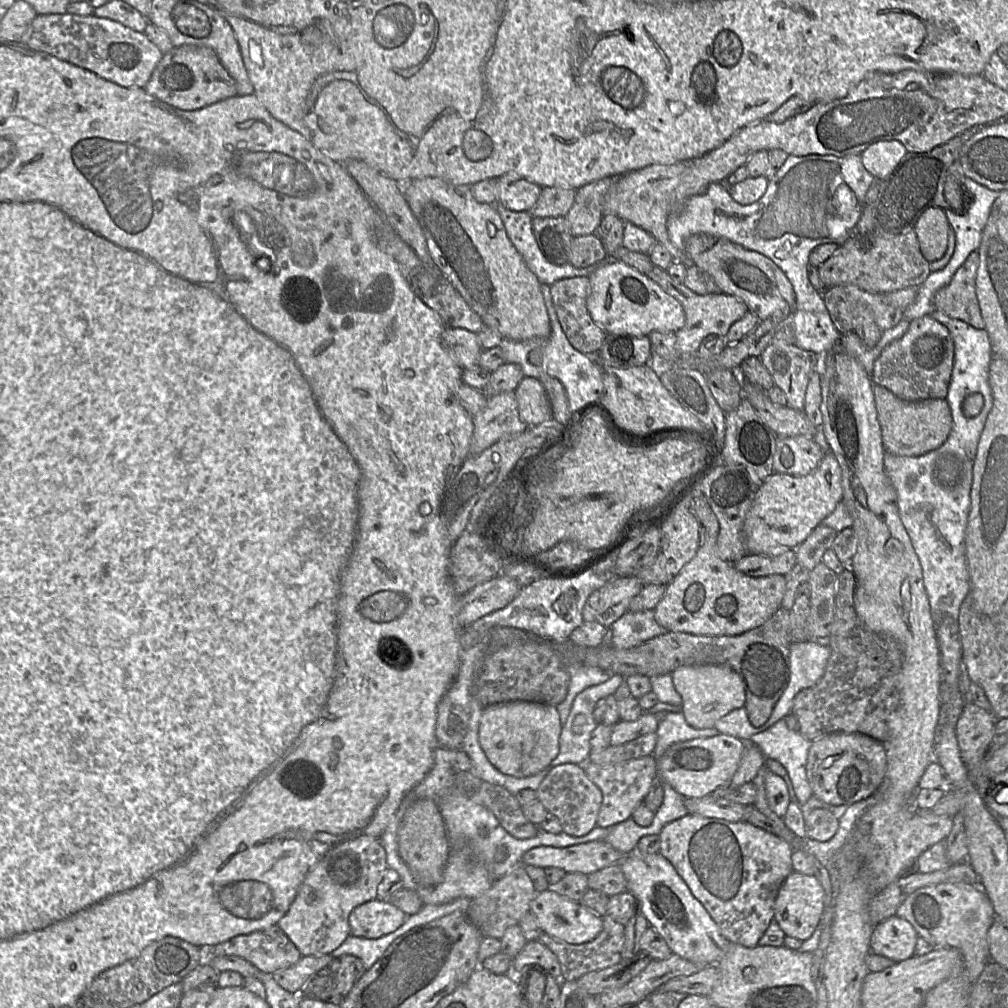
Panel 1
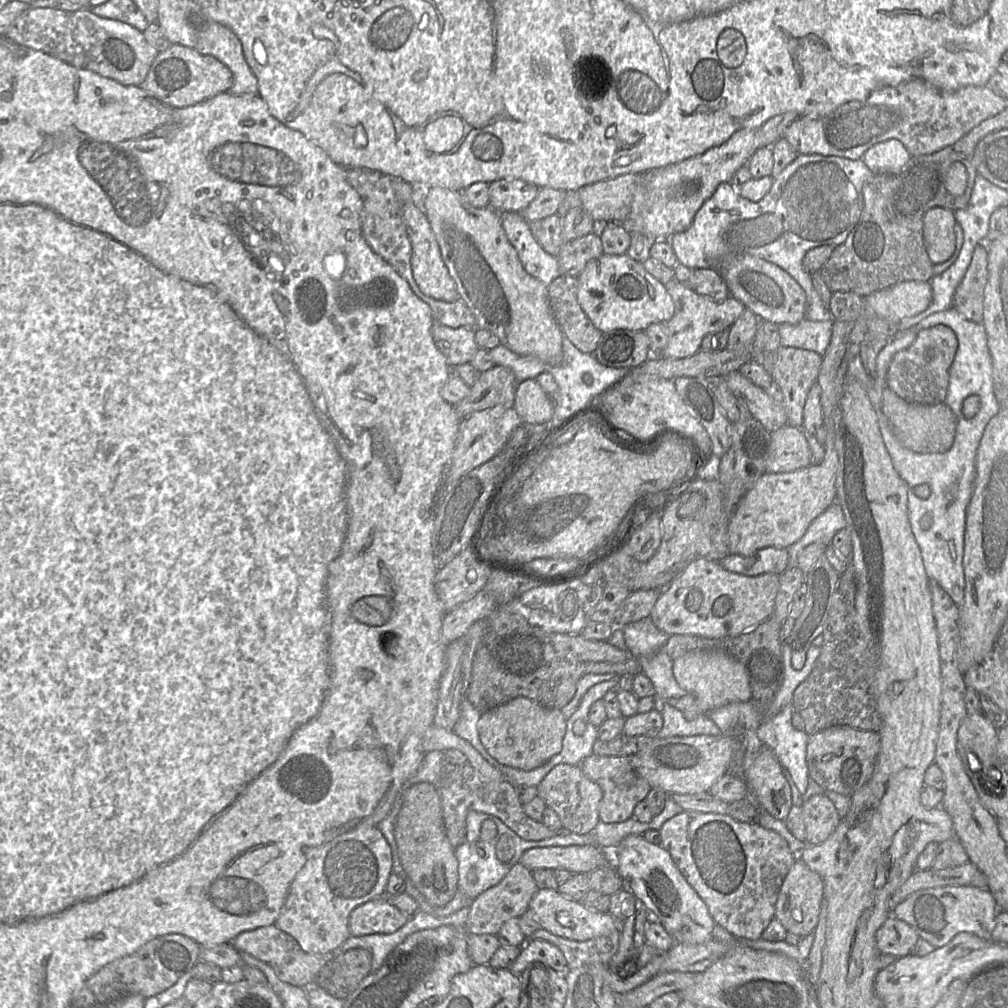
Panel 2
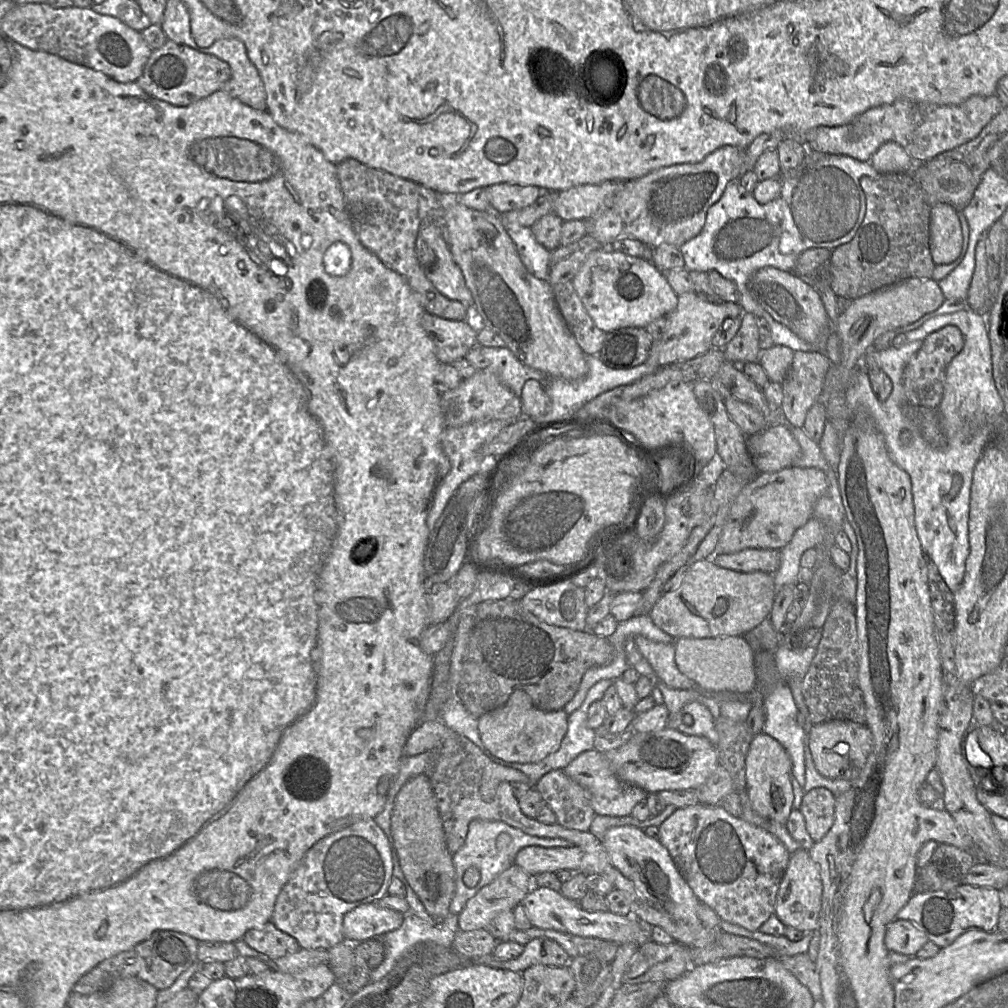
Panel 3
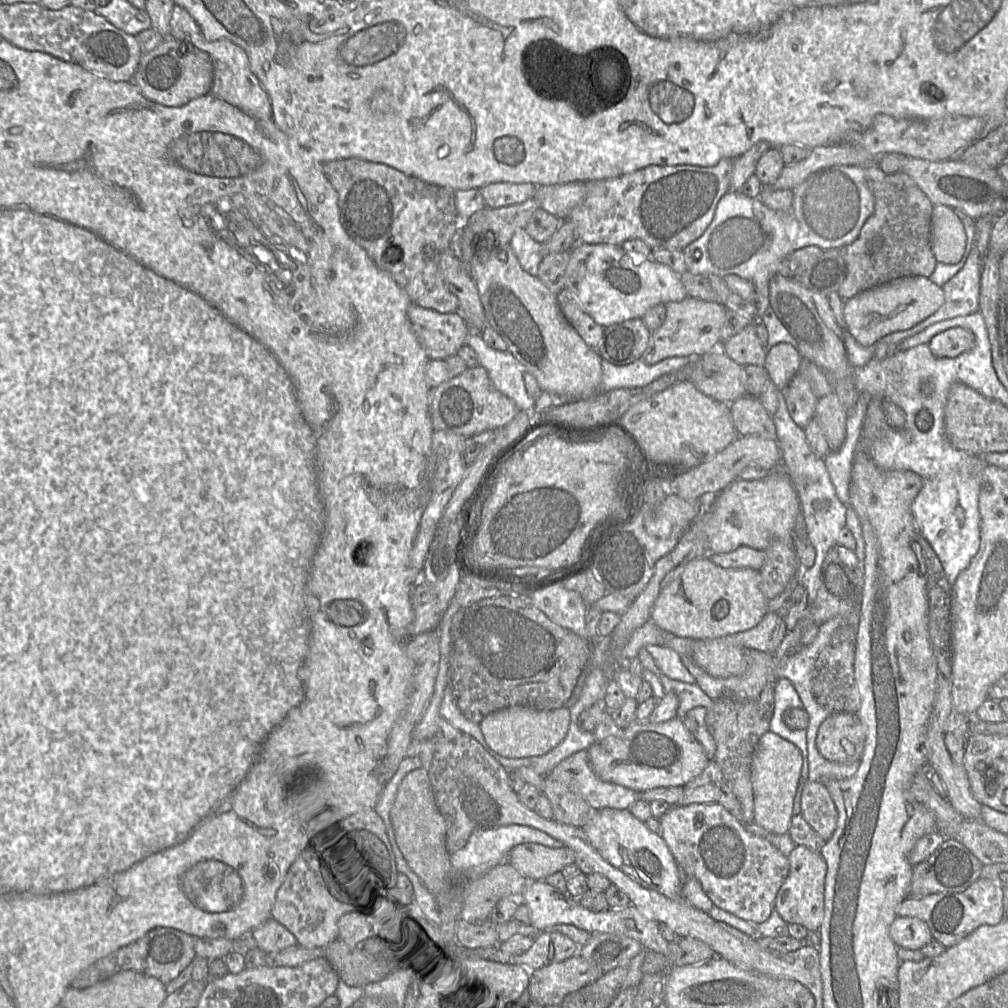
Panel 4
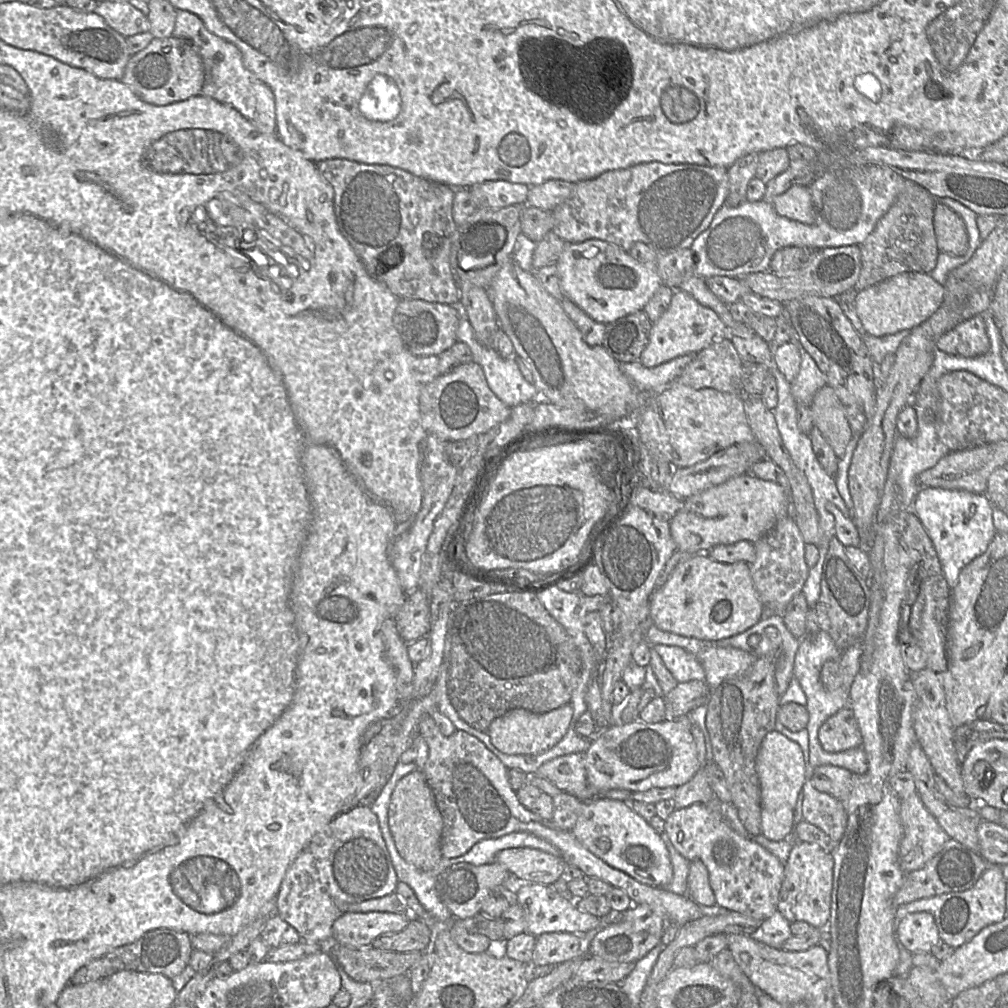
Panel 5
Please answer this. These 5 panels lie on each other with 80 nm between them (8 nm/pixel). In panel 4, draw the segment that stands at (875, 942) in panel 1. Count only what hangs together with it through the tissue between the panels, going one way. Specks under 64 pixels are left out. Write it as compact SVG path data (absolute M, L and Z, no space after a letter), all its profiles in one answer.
M897 916L889 928L889 935L898 948L921 950L933 940L928 925L916 917Z

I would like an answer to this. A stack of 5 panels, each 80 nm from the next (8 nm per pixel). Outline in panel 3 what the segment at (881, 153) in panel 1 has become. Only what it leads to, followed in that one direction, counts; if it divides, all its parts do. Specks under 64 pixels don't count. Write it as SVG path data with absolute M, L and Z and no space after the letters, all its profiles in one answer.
M896 142L881 145L871 156L869 162L881 174L910 173L915 165L907 151Z

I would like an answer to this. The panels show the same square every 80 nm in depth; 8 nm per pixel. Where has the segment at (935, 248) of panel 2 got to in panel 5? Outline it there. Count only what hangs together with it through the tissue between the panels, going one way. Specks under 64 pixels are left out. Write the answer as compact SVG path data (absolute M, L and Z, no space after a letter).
M936 203L933 226L940 252L953 256L963 255L968 247L968 235L961 217L948 206Z

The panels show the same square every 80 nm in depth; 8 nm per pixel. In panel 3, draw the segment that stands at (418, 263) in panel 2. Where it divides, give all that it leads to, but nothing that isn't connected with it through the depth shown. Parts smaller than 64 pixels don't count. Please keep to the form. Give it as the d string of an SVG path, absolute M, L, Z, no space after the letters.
M424 222L418 232L415 252L427 278L445 297L460 301L474 315L474 301L463 273L454 261L443 228Z

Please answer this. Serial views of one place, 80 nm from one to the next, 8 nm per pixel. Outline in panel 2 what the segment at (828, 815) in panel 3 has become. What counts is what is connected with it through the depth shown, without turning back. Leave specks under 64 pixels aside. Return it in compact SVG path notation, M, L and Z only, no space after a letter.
M825 795L809 798L802 806L808 845L818 845L828 839L840 822L835 804Z

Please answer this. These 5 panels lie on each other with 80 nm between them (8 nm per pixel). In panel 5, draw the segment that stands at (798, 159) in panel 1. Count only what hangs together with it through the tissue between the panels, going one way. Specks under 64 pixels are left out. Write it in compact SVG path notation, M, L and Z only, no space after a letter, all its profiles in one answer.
M874 164L829 169L808 186L815 215L812 225L778 215L771 202L763 198L755 202L745 200L735 207L724 204L714 215L709 227L696 237L689 248L693 253L695 275L703 279L715 276L738 278L766 272L769 271L773 254L778 249L788 246L820 250L828 247L861 245L873 231L877 221L887 213L898 195L906 189L907 181L909 180L890 168Z

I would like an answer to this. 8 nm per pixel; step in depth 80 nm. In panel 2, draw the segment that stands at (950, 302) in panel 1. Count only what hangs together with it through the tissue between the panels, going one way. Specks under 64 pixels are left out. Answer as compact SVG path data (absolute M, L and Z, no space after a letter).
M987 243L978 244L969 267L957 287L952 308L966 319L983 324L984 290L988 280Z

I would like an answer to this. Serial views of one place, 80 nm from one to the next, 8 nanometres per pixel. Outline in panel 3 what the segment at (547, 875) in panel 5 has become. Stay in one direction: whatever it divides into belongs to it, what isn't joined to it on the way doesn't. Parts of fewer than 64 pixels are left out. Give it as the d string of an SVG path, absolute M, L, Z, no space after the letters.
M528 846L516 855L514 864L531 877L542 872L555 873L561 869L581 870L583 851L578 846L545 848Z

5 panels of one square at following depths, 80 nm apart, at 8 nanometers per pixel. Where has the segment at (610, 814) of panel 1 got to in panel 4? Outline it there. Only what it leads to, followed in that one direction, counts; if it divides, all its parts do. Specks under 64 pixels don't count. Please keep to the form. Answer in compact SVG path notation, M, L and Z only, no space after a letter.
M586 750L564 759L545 776L565 784L584 799L593 811L603 808L628 810L640 798L640 794L634 790L597 777Z

